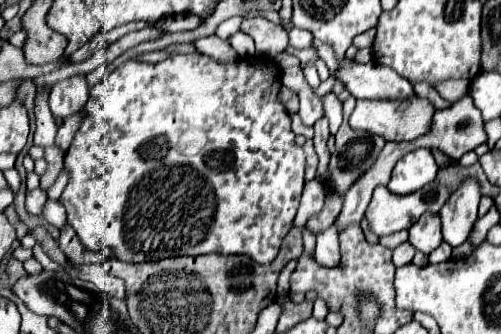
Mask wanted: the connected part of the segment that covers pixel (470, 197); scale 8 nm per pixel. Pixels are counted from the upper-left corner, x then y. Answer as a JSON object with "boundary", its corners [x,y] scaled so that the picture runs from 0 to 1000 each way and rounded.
{"boundary":[[[934,533],[878,629],[882,719],[902,743],[934,719],[938,689],[954,653],[954,605],[958,605],[958,551]]]}

